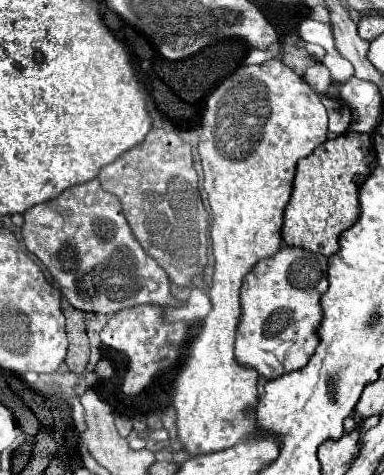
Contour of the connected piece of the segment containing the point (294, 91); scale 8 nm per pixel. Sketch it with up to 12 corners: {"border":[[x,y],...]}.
{"border":[[316,61],[242,65],[206,99],[212,311],[174,383],[192,455],[254,429],[240,289],[280,251],[296,163],[328,133]]}

